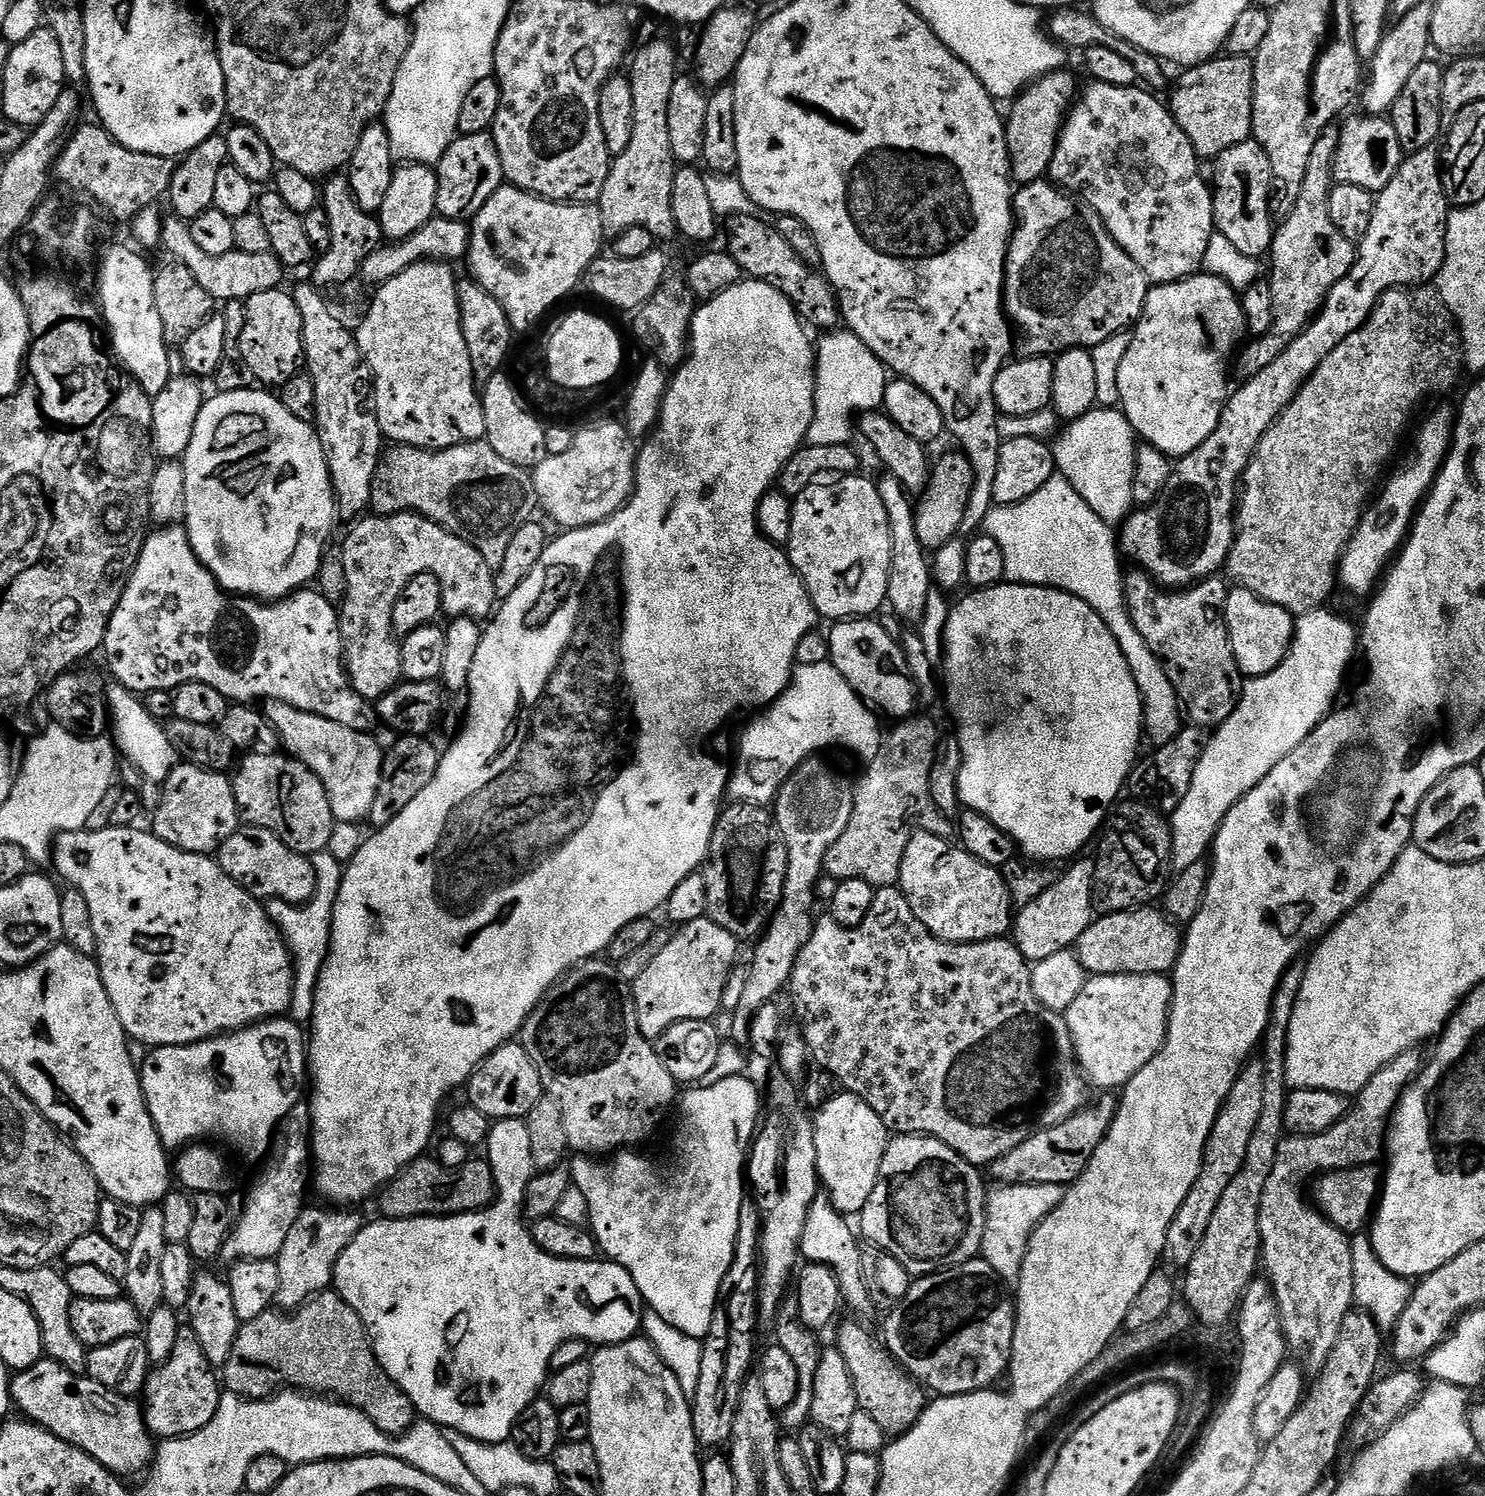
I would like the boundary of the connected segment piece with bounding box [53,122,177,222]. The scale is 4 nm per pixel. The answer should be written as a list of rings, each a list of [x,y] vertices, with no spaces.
[[[99,123],[82,124],[65,141],[53,168],[55,179],[58,178],[66,189],[78,196],[89,196],[105,217],[113,216],[125,222],[135,220],[142,210],[159,205],[159,200],[167,197],[177,166],[173,157],[130,150],[119,144]]]

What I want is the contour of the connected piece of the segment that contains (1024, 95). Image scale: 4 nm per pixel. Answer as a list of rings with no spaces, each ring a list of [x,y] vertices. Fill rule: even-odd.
[[[1068,70],[1048,72],[1038,80],[1033,80],[1019,96],[1011,101],[1012,109],[1006,112],[1004,133],[1008,147],[1008,171],[1013,185],[1033,184],[1048,176],[1056,144],[1060,140],[1060,130],[1078,96],[1076,80]]]

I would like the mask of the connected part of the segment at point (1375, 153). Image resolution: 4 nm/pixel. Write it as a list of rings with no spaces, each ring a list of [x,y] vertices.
[[[1349,115],[1339,125],[1338,150],[1332,155],[1332,179],[1338,184],[1362,186],[1362,190],[1379,194],[1390,182],[1390,178],[1394,178],[1406,153],[1400,146],[1400,139],[1391,119],[1383,116],[1359,115]]]

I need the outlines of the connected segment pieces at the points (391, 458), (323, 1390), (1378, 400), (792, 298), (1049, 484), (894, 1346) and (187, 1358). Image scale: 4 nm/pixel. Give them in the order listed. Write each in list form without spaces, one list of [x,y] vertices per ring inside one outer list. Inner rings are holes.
[[[472,440],[469,444],[455,444],[449,448],[409,448],[392,446],[381,455],[380,465],[374,474],[370,490],[370,508],[375,515],[393,516],[399,512],[416,512],[427,520],[433,520],[448,532],[453,532],[470,546],[474,546],[493,570],[502,566],[506,549],[514,539],[514,530],[529,523],[537,511],[536,491],[532,485],[532,472],[527,468],[506,462],[484,440]]]
[[[335,1290],[320,1292],[294,1312],[269,1310],[258,1314],[258,1318],[243,1321],[234,1342],[234,1350],[230,1350],[230,1358],[223,1366],[222,1384],[235,1396],[249,1400],[263,1400],[281,1386],[305,1394],[323,1394],[366,1414],[366,1418],[370,1418],[370,1422],[374,1422],[374,1426],[378,1426],[378,1430],[387,1436],[400,1436],[410,1431],[418,1420],[416,1407],[410,1398],[388,1377],[386,1370],[382,1370],[372,1344],[368,1341],[368,1331],[364,1329],[362,1318],[358,1318],[355,1310]]]
[[[1435,287],[1391,288],[1389,292],[1384,292],[1380,303],[1372,311],[1367,322],[1358,330],[1354,330],[1354,334],[1350,334],[1350,338],[1346,338],[1346,342],[1334,346],[1334,351],[1329,356],[1322,358],[1322,366],[1318,366],[1318,370],[1314,370],[1308,383],[1302,386],[1302,390],[1292,399],[1290,406],[1286,406],[1286,410],[1274,421],[1270,430],[1266,430],[1262,442],[1258,442],[1256,454],[1246,466],[1242,487],[1238,492],[1236,541],[1232,544],[1232,552],[1228,556],[1226,565],[1226,572],[1236,579],[1235,583],[1239,587],[1249,588],[1255,596],[1274,606],[1282,606],[1287,612],[1292,613],[1293,617],[1306,614],[1315,608],[1325,607],[1329,603],[1328,595],[1331,594],[1332,587],[1337,587],[1338,584],[1340,560],[1344,557],[1352,535],[1358,530],[1360,520],[1364,517],[1365,511],[1385,475],[1384,467],[1391,462],[1392,455],[1395,454],[1396,447],[1399,446],[1400,439],[1403,438],[1404,431],[1407,430],[1408,423],[1412,420],[1412,415],[1419,410],[1423,400],[1450,391],[1455,386],[1456,379],[1459,378],[1463,368],[1464,350],[1460,343],[1460,330],[1456,326],[1455,318],[1450,314],[1446,302],[1442,302],[1440,293],[1436,291]]]
[[[746,214],[727,217],[726,224],[728,224],[726,250],[732,255],[734,262],[738,262],[745,277],[774,286],[774,290],[781,292],[796,307],[796,313],[800,315],[805,325],[813,329],[820,328],[819,330],[836,330],[841,327],[842,317],[836,291],[829,284],[828,277],[813,270],[801,256],[794,254],[794,246],[790,246],[786,238],[782,238],[775,225],[762,222],[759,215]]]
[[[1053,474],[1030,498],[1026,498],[1020,504],[1006,504],[994,506],[988,512],[988,517],[984,519],[983,531],[1002,546],[1002,555],[1006,558],[1006,577],[1013,584],[1033,584],[1039,588],[1057,588],[1066,594],[1074,594],[1074,598],[1082,598],[1086,606],[1090,606],[1106,622],[1110,634],[1122,646],[1122,654],[1134,674],[1134,682],[1138,682],[1140,696],[1144,699],[1144,730],[1143,735],[1152,743],[1152,746],[1168,744],[1174,739],[1182,725],[1185,723],[1186,716],[1182,711],[1178,693],[1174,690],[1174,682],[1164,669],[1164,661],[1158,659],[1154,650],[1146,646],[1146,638],[1134,626],[1134,622],[1128,613],[1128,597],[1124,595],[1125,569],[1120,569],[1121,553],[1118,551],[1118,536],[1114,531],[1113,525],[1105,524],[1090,506],[1082,499],[1082,494],[1066,482],[1066,478],[1059,474]]]
[[[983,1258],[913,1279],[906,1298],[885,1315],[883,1343],[909,1376],[937,1397],[991,1389],[1012,1363],[1016,1302],[1008,1288]]]
[[[181,1327],[178,1342],[174,1342],[174,1354],[165,1364],[153,1367],[144,1384],[142,1407],[148,1431],[160,1440],[194,1434],[214,1418],[221,1395],[217,1369],[209,1364],[206,1354],[202,1354],[202,1346],[192,1327]]]

